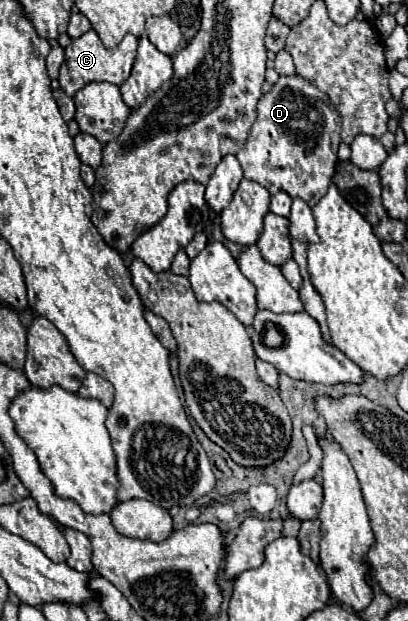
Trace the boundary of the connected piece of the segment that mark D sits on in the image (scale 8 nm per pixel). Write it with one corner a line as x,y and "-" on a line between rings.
294,74
280,76
272,90
258,100
258,118
236,158
242,164
244,178
258,182
270,194
284,190
314,208
328,192
338,162
338,144
340,120
330,98

